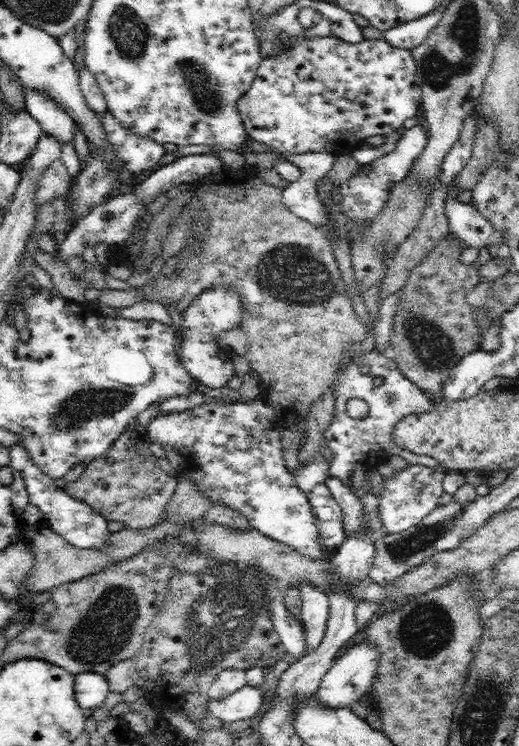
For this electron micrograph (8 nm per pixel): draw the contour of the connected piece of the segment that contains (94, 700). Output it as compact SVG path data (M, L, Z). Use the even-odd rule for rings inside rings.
M87 672L75 675L75 700L80 708L102 706L110 692L103 674Z

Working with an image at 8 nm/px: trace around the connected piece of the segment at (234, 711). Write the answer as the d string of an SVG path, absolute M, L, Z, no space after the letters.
M242 686L240 690L225 700L208 700L208 704L206 704L207 716L215 716L225 724L235 720L255 718L256 714L264 708L265 694L264 690L260 690L256 686Z

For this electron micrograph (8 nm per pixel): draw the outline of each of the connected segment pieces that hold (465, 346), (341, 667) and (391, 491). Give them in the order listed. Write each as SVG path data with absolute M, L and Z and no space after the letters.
M447 235L442 244L432 247L406 280L402 300L393 316L390 353L396 366L406 378L431 394L442 390L450 370L466 354L481 350L479 323L465 296L485 279L480 277L475 264L460 261L464 249L466 245L452 235Z
M364 641L346 650L344 656L338 658L322 678L318 691L314 694L318 703L324 707L335 709L343 706L348 707L351 703L360 701L372 690L380 658L379 649L374 644Z
M408 465L404 470L395 472L383 482L383 489L378 497L378 516L387 534L408 530L416 526L437 506L438 499L444 494L443 480L445 471L424 465Z

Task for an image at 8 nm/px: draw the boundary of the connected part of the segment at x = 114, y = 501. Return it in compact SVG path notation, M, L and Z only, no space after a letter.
M133 427L132 431L126 430L120 434L118 440L110 446L110 450L102 456L84 466L83 473L78 480L68 482L64 486L64 492L74 498L89 504L98 514L106 520L116 520L125 524L132 530L142 530L142 528L152 528L164 518L166 504L175 493L177 487L177 476L169 476L156 464L157 456L150 449L151 440L145 430Z

